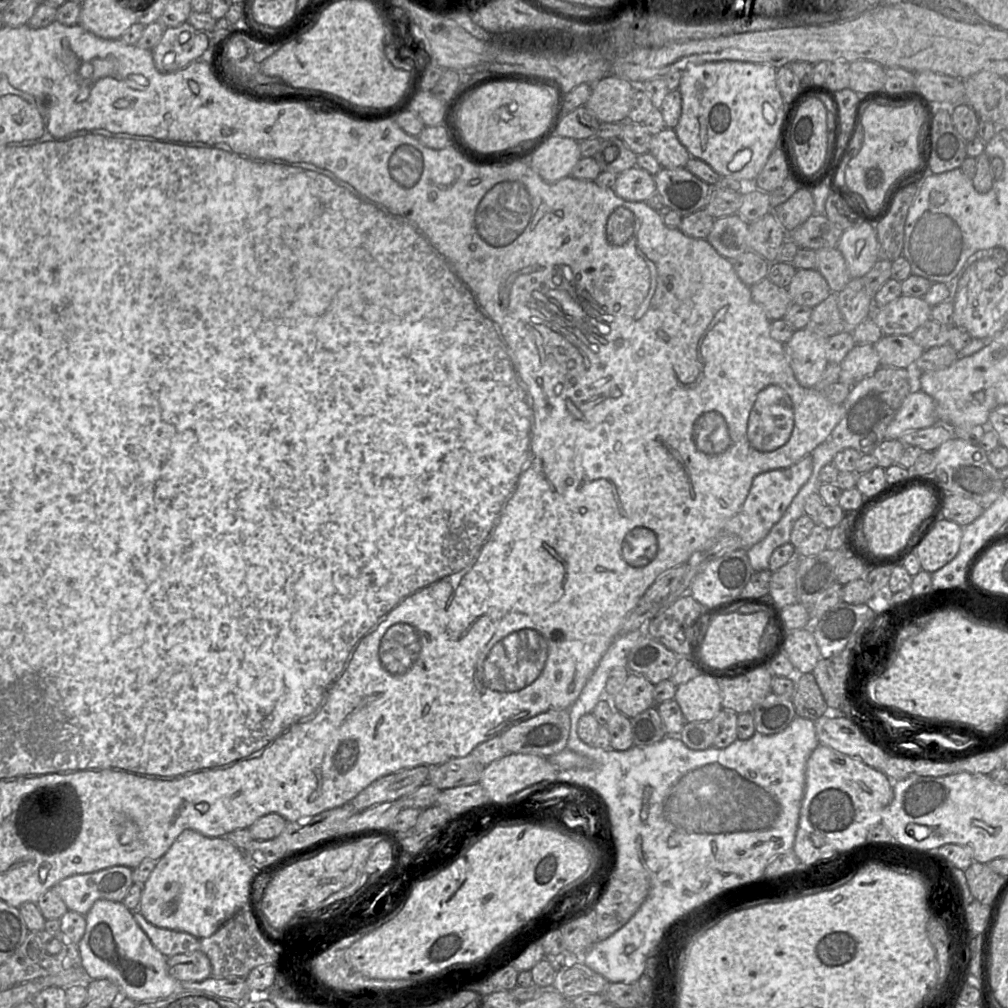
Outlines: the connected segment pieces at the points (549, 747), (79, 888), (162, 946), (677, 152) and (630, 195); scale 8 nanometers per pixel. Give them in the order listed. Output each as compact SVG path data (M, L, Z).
M551 709L508 728L499 736L501 737L506 753L522 753L550 757L566 748L569 732L569 709Z
M114 866L98 872L67 877L54 890L66 904L68 911L86 916L97 900L122 902L134 883L131 868Z
M133 911L133 915L154 947L165 957L199 950L200 939L197 937L187 932L157 927L148 922L139 911Z
M665 128L652 136L649 153L657 159L662 168L667 169L684 168L691 158L672 128Z
M638 166L618 175L614 191L622 199L631 202L646 202L657 192L654 176Z

